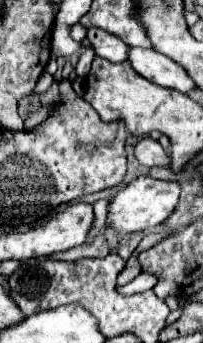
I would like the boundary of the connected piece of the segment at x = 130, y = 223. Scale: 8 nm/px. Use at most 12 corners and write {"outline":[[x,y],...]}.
{"outline":[[139,176],[111,200],[119,234],[155,228],[179,202],[178,182]]}

